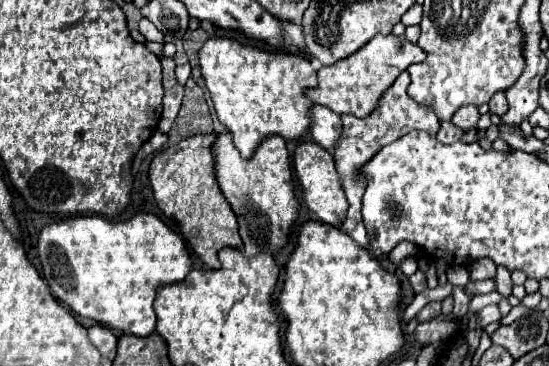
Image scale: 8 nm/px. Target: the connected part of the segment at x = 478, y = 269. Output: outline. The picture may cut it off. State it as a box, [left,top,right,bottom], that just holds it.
[471,258,495,280]

